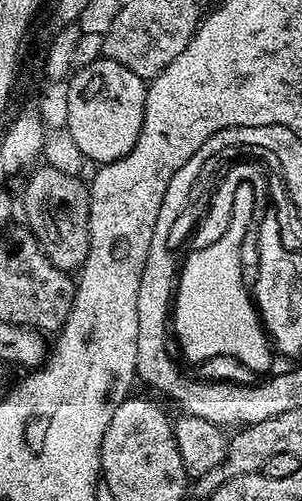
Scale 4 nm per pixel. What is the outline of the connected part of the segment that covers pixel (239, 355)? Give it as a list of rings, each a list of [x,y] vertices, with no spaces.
[[[251,184],[237,186],[227,230],[207,248],[192,249],[184,264],[182,261],[173,294],[171,326],[184,356],[191,362],[231,356],[259,374],[273,364],[274,351],[242,278],[240,246],[252,227],[257,207]]]

